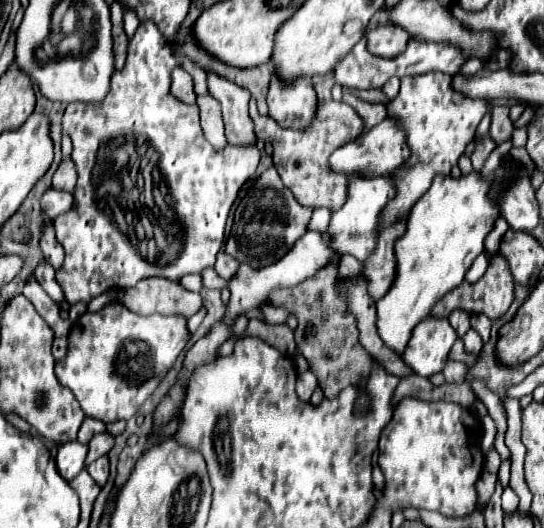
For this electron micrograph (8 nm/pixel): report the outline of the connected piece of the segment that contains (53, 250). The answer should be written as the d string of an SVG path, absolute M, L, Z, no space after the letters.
M47 223L45 229L43 229L41 251L43 251L45 259L47 259L47 263L51 263L55 269L59 269L63 265L65 251L63 251L63 245L55 239L55 231L53 231L53 225L51 223Z

